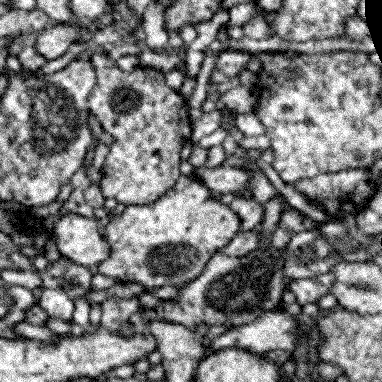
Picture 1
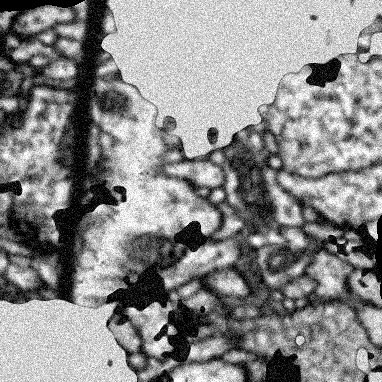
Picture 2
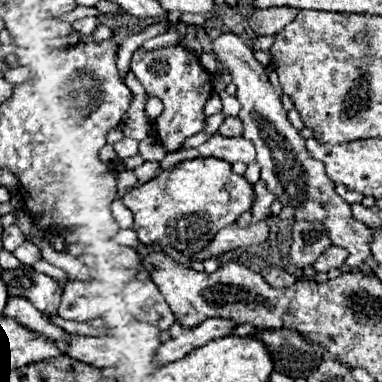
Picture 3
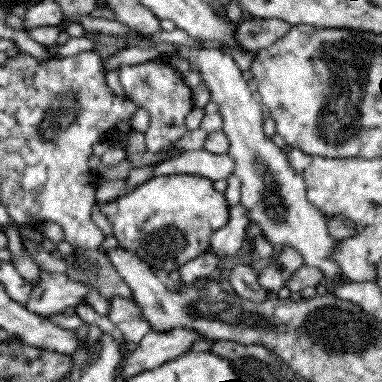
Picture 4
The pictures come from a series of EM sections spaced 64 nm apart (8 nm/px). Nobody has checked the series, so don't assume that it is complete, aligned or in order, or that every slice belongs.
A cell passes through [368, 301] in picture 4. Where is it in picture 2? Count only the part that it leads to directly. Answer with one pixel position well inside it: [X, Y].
[378, 322]

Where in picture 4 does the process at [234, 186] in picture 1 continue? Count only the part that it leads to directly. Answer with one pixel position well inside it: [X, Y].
[201, 163]

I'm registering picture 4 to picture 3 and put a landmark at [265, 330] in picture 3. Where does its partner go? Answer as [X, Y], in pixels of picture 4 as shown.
[239, 346]

